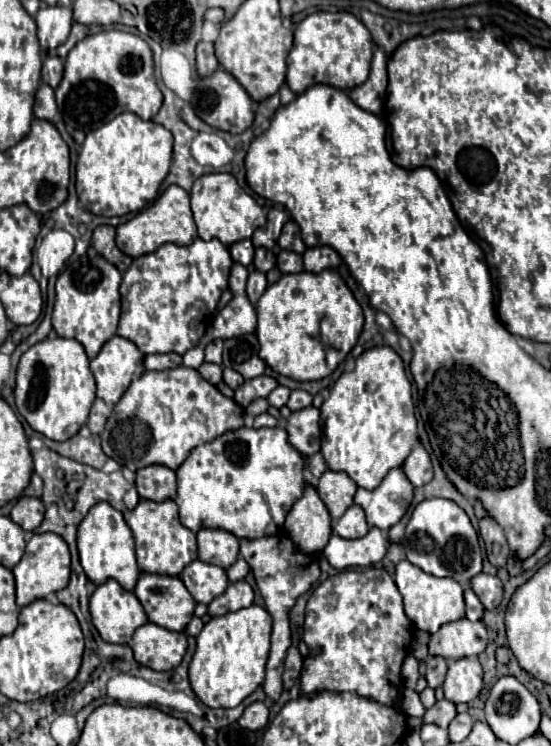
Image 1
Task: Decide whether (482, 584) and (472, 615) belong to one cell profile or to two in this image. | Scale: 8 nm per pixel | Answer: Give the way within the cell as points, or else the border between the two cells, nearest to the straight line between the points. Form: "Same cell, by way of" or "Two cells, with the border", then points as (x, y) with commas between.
Two cells, with the border (470, 584), (475, 595), (479, 597), (483, 607), (487, 610), (487, 613)

